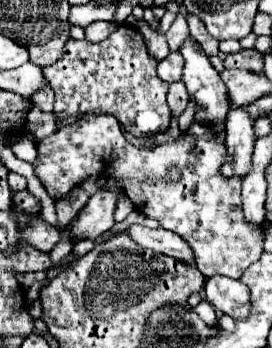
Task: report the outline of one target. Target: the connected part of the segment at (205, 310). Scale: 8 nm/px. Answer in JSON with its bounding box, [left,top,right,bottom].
[195,301,215,325]

